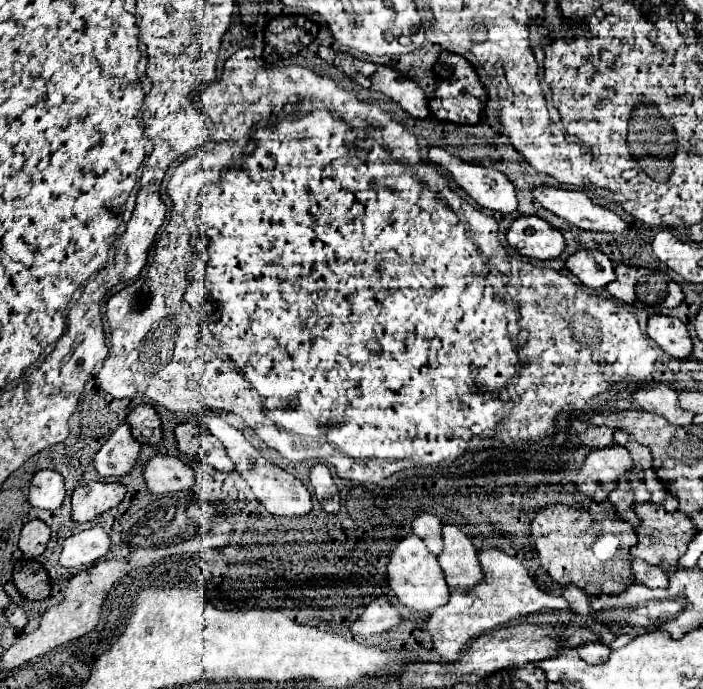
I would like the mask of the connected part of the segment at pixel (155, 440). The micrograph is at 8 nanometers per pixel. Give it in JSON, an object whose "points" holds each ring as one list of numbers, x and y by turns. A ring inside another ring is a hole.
{"points":[[140,405,136,407,126,421,132,427,132,435,148,445,158,445,162,441,162,421,152,405],[142,429,150,429,150,437,142,437]]}

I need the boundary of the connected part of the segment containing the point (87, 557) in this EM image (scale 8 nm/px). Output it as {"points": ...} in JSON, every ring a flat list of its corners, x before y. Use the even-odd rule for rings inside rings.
{"points":[[96,525,88,531,80,531,64,541,64,551,60,555,62,567,82,567,92,565,110,551,110,537,104,527]]}

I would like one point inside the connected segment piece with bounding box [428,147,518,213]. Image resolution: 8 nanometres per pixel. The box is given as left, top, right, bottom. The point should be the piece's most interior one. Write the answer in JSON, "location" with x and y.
{"location":[491,189]}

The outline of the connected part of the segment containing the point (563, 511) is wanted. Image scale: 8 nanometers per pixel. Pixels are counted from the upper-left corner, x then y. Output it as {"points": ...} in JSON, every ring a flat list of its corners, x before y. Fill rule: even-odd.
{"points":[[610,501,594,503,590,511,576,511,564,505,550,505,542,509,532,525,534,539,542,567,560,585,576,585,588,595,618,595,634,583,630,547,638,543,636,529,626,523]]}

